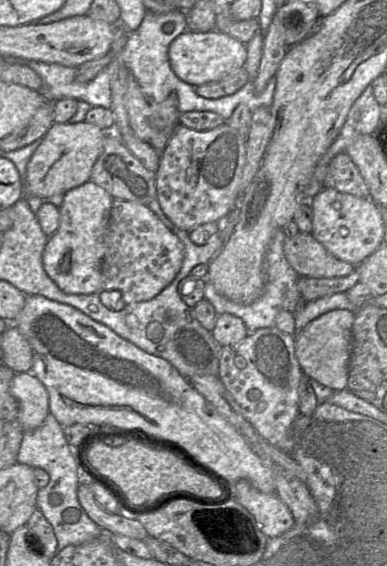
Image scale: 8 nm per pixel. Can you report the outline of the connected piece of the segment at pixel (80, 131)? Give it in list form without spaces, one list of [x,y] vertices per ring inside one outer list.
[[[82,121],[53,123],[42,137],[40,145],[31,156],[24,183],[24,197],[49,197],[67,191],[90,180],[92,168],[102,152],[105,135],[98,126]]]

